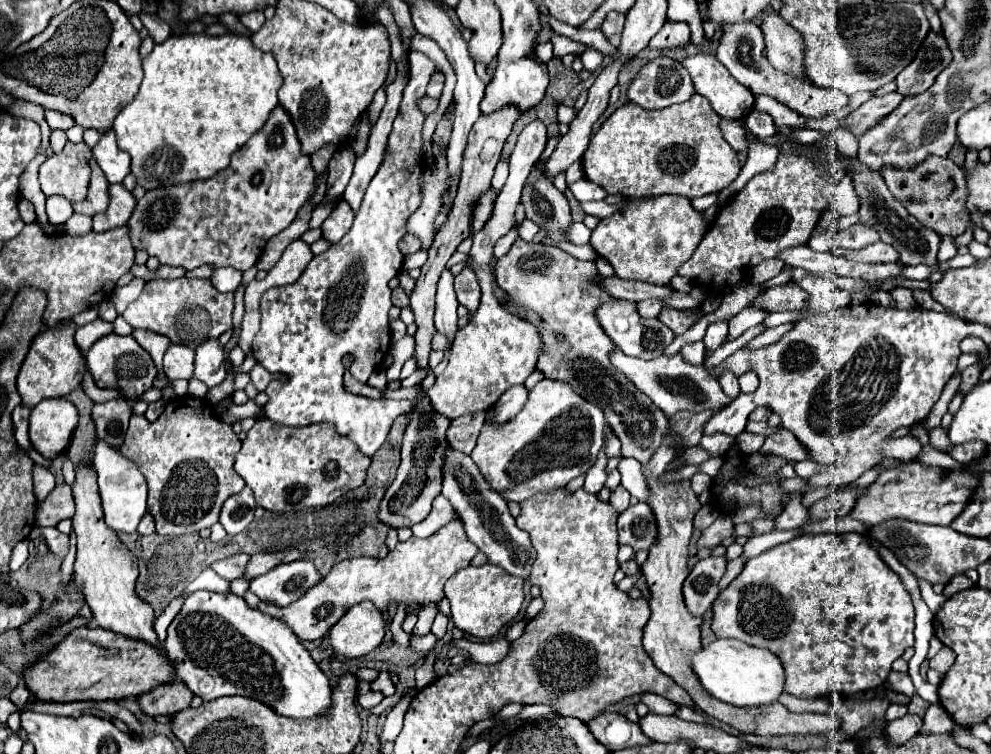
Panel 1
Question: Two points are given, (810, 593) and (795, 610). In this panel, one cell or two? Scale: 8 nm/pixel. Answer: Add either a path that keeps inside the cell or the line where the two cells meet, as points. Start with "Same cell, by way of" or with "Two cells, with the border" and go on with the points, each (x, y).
Same cell, by way of (812, 602)

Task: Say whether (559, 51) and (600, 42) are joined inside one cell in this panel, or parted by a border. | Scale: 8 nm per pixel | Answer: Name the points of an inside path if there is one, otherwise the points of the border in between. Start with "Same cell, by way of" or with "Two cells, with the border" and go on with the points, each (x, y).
Two cells, with the border (554, 31), (557, 32), (557, 34), (568, 36), (569, 38), (571, 38), (571, 40), (586, 44), (589, 47)

